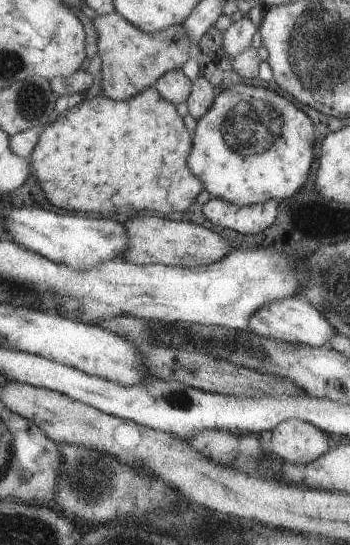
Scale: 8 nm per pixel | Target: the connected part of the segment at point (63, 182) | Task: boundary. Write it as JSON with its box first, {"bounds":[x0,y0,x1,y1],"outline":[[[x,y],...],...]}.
{"bounds":[29,85,204,213],"outline":[[[153,85],[147,89],[136,93],[133,97],[126,100],[114,100],[110,97],[104,96],[102,93],[93,96],[92,98],[85,98],[71,109],[64,111],[55,120],[52,120],[38,137],[37,145],[31,152],[29,157],[32,175],[40,183],[46,198],[49,203],[59,207],[59,209],[67,209],[67,211],[78,211],[79,213],[139,213],[139,211],[159,211],[159,213],[173,213],[173,211],[185,211],[191,204],[193,204],[197,196],[204,190],[204,185],[198,177],[195,177],[190,172],[189,167],[185,165],[189,150],[193,145],[193,137],[191,133],[185,128],[185,123],[177,111],[176,105],[173,102],[167,101]]]}

